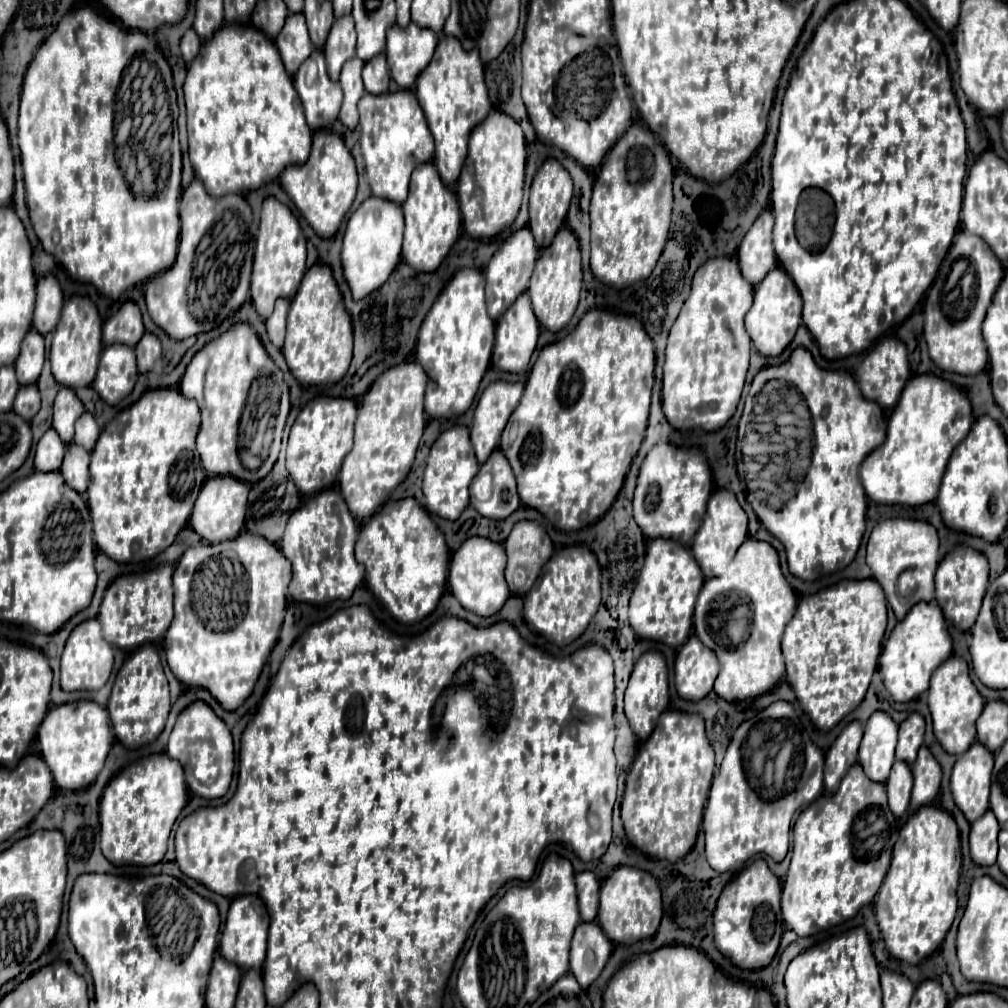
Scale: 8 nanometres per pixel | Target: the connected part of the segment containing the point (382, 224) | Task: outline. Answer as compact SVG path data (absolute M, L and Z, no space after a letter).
M369 197L349 217L343 235L341 265L343 265L343 277L355 301L361 301L361 297L367 297L369 293L373 293L373 289L381 289L381 285L385 285L389 273L393 273L393 269L401 261L401 243L403 243L403 213L399 205L385 199Z

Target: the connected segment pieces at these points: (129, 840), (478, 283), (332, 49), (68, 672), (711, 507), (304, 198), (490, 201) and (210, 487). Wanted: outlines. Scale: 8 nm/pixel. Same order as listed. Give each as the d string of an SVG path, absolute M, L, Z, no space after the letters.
M165 753L145 757L111 779L107 785L101 807L101 851L113 865L155 865L167 853L169 833L187 805L187 785L183 767L169 759Z
M461 269L441 291L419 331L419 363L429 377L425 413L429 419L451 419L463 415L489 369L495 321L485 313L485 277L477 269Z
M347 15L347 17L337 19L333 23L333 29L323 49L329 77L333 77L333 81L339 81L339 73L345 61L355 57L355 43L357 43L357 35L353 29L353 17Z
M97 619L83 621L73 629L61 655L61 689L63 691L97 691L101 689L113 669L113 647L103 641Z
M727 489L715 491L713 497L709 499L703 525L697 531L697 537L693 539L693 545L691 545L691 553L697 561L697 565L701 565L705 579L713 579L713 577L719 577L721 573L725 573L725 569L729 567L729 563L733 561L737 549L743 545L745 539L747 539L745 511L741 509L741 505L737 503L737 499L731 491L727 491Z
M317 131L313 135L311 155L305 165L291 165L281 175L281 187L291 197L295 207L313 227L313 231L329 239L337 233L345 213L351 209L357 191L357 171L351 151L335 131Z
M491 111L487 119L477 125L471 133L469 139L469 157L465 161L465 167L461 171L459 183L457 183L457 199L461 205L461 215L463 215L463 229L467 235L471 235L477 241L483 239L493 239L499 235L503 229L511 227L519 209L521 209L521 199L523 199L523 179L525 179L525 137L515 119L501 111Z
M215 477L215 479L205 481L195 501L195 509L193 509L189 525L193 527L197 535L201 535L201 539L205 539L211 545L237 537L245 525L247 495L249 495L249 485L233 477Z

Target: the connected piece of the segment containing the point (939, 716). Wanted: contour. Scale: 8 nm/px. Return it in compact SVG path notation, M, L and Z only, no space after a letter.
M949 657L931 677L931 687L927 691L927 705L933 719L933 731L941 747L951 755L961 755L975 741L975 723L983 713L983 697L975 689L969 677L969 665L961 657Z

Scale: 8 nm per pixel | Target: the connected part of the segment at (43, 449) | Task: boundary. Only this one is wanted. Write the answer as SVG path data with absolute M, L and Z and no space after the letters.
M49 429L41 437L41 441L37 445L37 451L35 451L35 471L41 471L41 473L59 471L63 455L65 455L65 445L57 437L57 433L53 429Z

